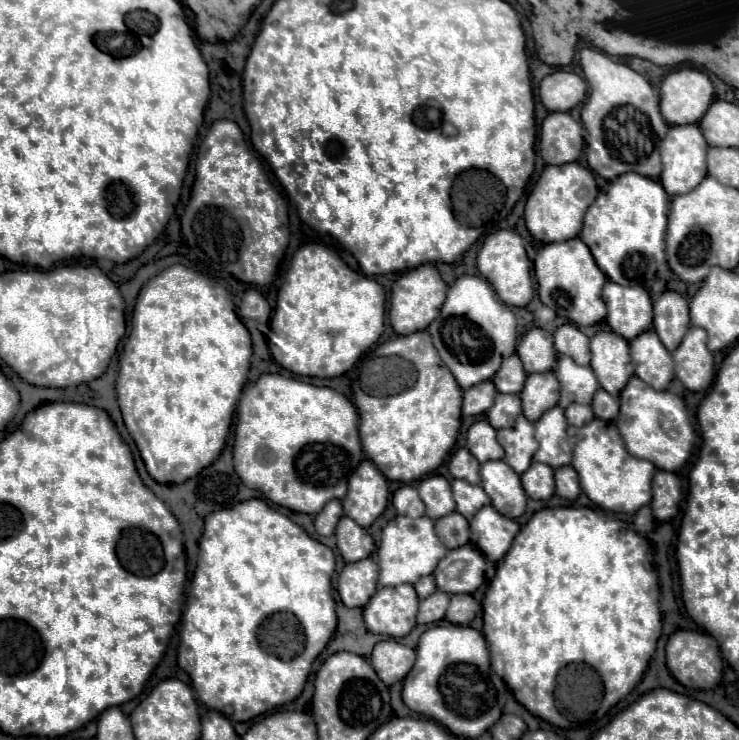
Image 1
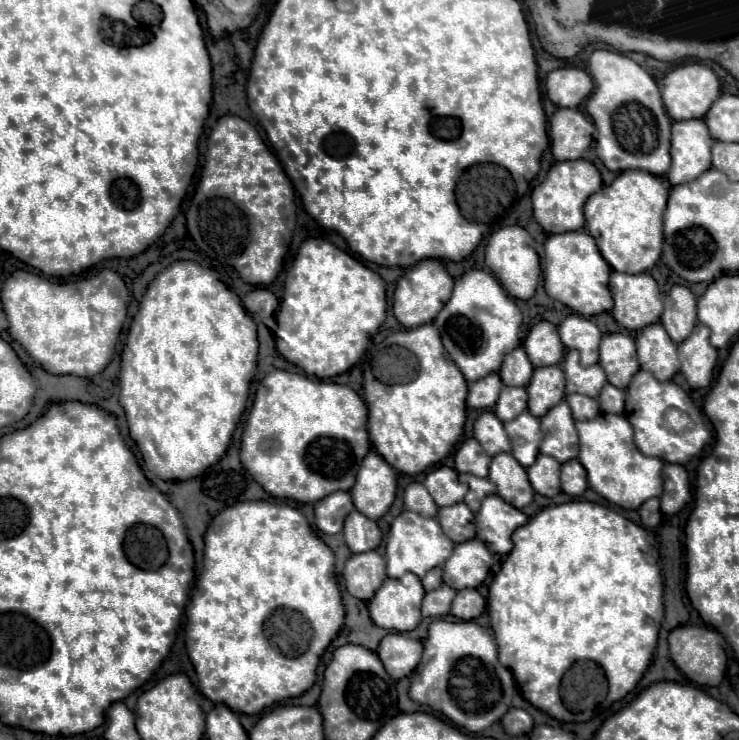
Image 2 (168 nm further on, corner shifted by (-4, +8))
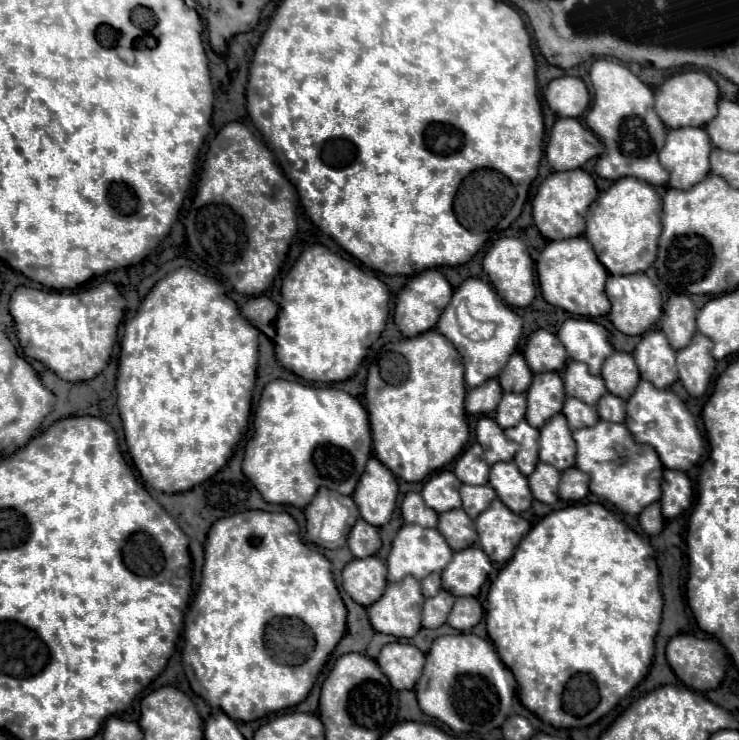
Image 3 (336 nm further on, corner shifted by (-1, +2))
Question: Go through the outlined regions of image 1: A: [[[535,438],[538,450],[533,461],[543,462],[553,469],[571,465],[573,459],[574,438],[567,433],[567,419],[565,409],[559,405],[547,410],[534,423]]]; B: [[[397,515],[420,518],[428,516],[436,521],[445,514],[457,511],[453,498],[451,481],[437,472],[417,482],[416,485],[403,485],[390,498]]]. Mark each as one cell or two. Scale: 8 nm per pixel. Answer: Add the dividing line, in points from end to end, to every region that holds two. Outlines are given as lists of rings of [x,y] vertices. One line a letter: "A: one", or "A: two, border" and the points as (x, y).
A: one
B: two, border (416, 485), (416, 491), (424, 505), (425, 514)

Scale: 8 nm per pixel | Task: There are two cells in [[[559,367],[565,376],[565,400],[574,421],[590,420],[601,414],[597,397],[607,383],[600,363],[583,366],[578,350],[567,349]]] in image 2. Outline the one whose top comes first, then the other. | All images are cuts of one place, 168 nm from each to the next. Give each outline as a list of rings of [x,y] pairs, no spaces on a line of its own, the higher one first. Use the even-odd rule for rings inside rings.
[[[567,349],[559,367],[565,376],[565,396],[576,393],[597,398],[607,383],[600,363],[583,366],[578,350]]]
[[[574,393],[565,396],[565,400],[571,408],[574,421],[590,420],[601,414],[597,398]]]

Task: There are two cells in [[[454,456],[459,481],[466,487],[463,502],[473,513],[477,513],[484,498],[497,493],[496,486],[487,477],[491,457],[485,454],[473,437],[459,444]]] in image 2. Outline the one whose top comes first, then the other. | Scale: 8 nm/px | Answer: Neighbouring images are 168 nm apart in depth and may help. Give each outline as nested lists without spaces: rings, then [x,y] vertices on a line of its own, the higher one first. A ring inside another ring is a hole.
[[[475,438],[464,440],[454,452],[457,473],[468,473],[480,478],[489,474],[491,457],[488,457]]]
[[[459,473],[459,481],[466,487],[463,502],[473,513],[479,512],[484,498],[497,493],[496,486],[488,477],[480,478],[468,473]]]

